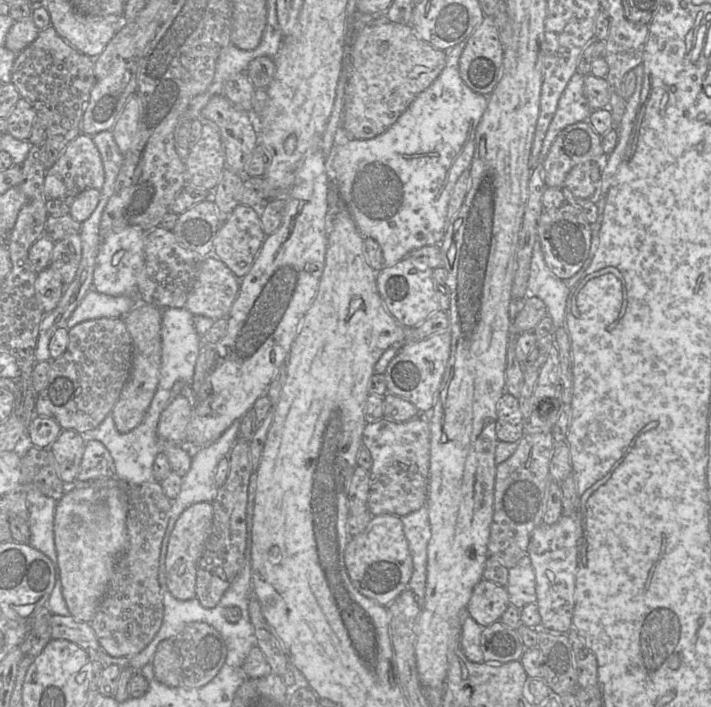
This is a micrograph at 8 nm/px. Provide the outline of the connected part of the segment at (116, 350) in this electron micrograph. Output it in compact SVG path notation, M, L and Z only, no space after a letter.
M99 318L81 322L68 330L68 339L69 342L65 352L56 359L50 359L50 369L46 384L37 395L35 415L56 420L63 430L72 429L83 433L96 428L112 412L113 407L117 403L121 391L130 376L133 358L133 341L122 318Z

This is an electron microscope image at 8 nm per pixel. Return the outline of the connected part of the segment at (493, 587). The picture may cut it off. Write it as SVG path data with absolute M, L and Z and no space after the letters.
M482 578L473 588L467 604L467 613L481 627L486 627L500 620L509 605L506 588Z

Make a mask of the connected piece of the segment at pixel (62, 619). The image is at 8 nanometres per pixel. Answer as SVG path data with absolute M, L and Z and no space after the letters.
M53 614L50 627L52 639L65 639L79 645L88 652L91 661L96 660L97 652L102 651L94 629L87 622L78 621L71 615Z

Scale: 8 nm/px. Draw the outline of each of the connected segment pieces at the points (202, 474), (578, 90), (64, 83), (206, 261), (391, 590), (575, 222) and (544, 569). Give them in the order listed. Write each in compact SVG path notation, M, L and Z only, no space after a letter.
M236 420L232 425L214 442L209 443L202 448L199 448L196 452L191 452L192 461L189 471L182 477L181 490L179 495L171 500L171 510L166 532L161 545L161 553L159 558L159 570L158 579L159 584L164 584L165 575L165 553L168 547L169 538L179 516L190 506L199 502L212 503L217 496L218 486L215 481L215 474L219 462L228 457L233 445L238 438L238 432L240 429L240 420Z
M576 72L561 95L557 110L544 138L538 164L543 163L554 140L564 128L588 120L592 109L584 95L585 76Z
M50 25L27 48L17 54L12 67L11 83L20 97L44 116L46 129L47 159L49 170L67 145L81 132L81 120L95 85L94 64L96 58L80 53L64 41Z
M208 255L199 264L185 308L214 320L226 318L239 292L240 279L217 257Z
M393 514L373 516L361 533L349 539L344 561L351 583L362 595L383 606L391 604L408 587L413 573L402 517Z
M565 203L557 209L543 210L539 219L538 240L541 244L544 259L549 269L559 279L568 280L581 270L589 254L592 240L592 225L587 222L580 208Z
M578 512L562 515L553 525L541 524L531 534L528 555L535 571L536 604L544 630L569 633L573 629L581 538Z

